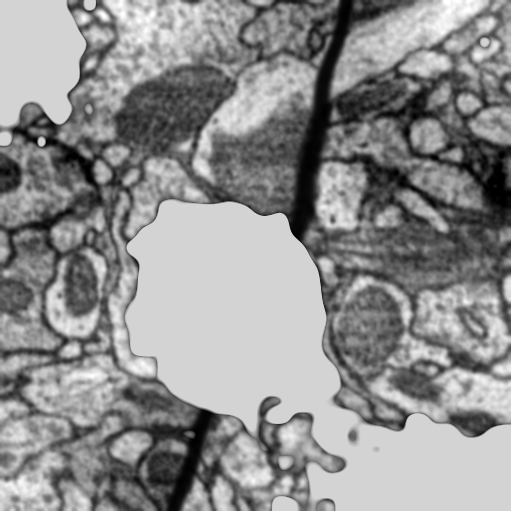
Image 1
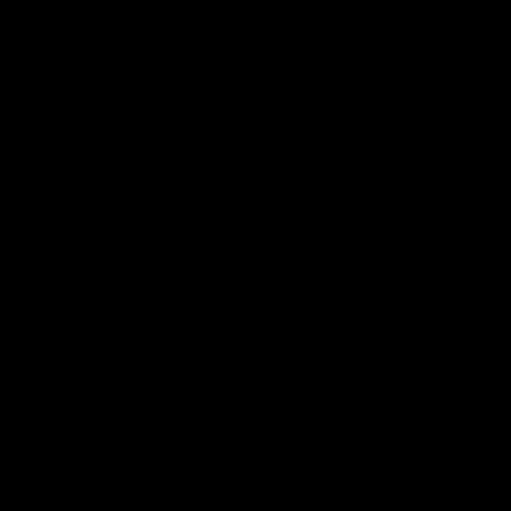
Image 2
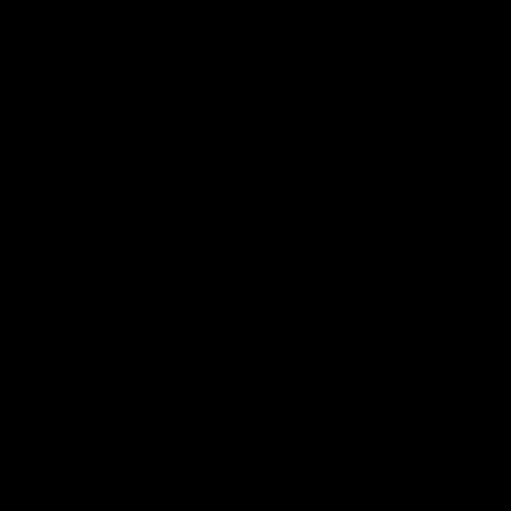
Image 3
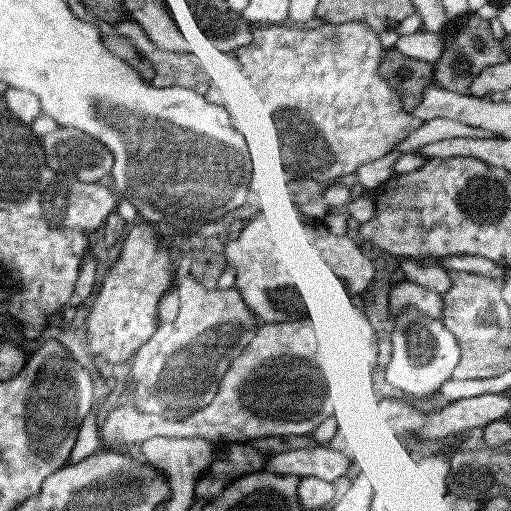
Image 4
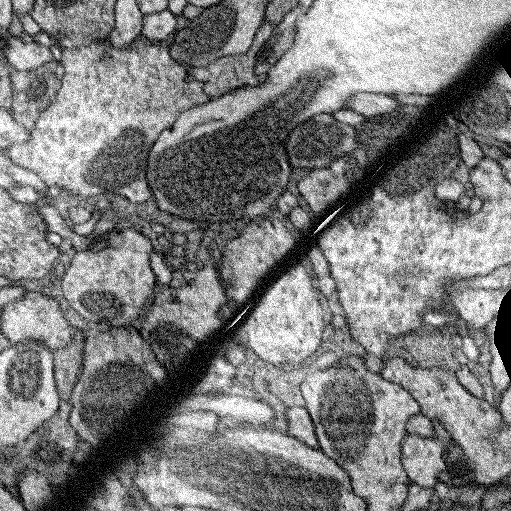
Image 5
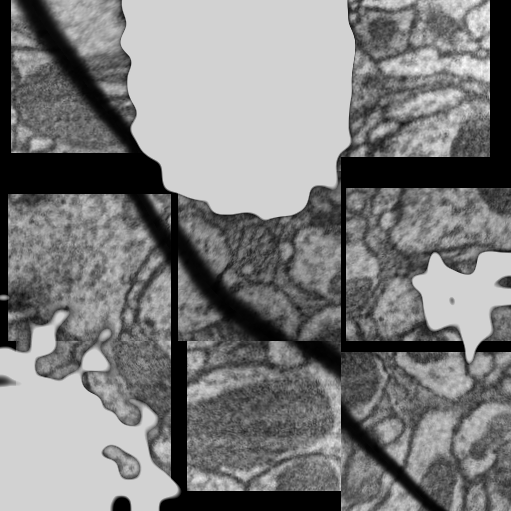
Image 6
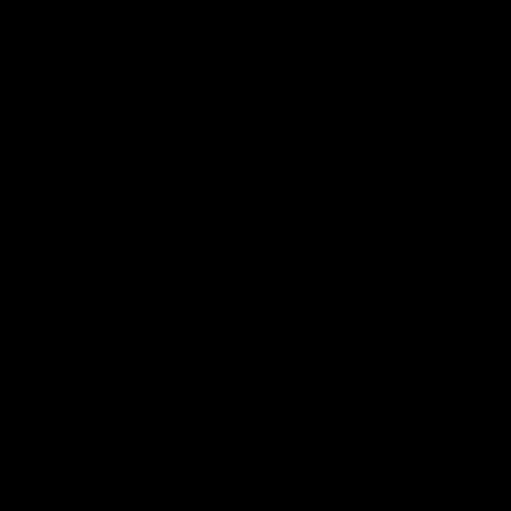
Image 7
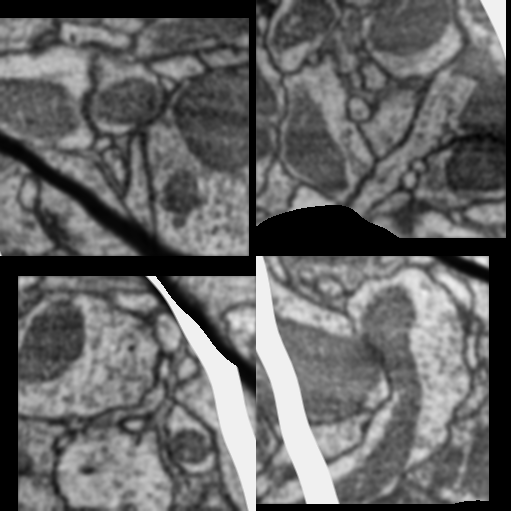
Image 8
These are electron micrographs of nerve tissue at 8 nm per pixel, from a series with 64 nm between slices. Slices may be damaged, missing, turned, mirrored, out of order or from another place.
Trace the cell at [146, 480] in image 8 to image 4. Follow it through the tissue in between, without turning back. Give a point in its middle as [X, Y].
[407, 294]

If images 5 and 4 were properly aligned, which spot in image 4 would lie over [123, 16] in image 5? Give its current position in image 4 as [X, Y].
[310, 0]

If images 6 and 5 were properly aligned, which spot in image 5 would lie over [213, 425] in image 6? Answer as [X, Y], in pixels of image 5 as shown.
[302, 490]

